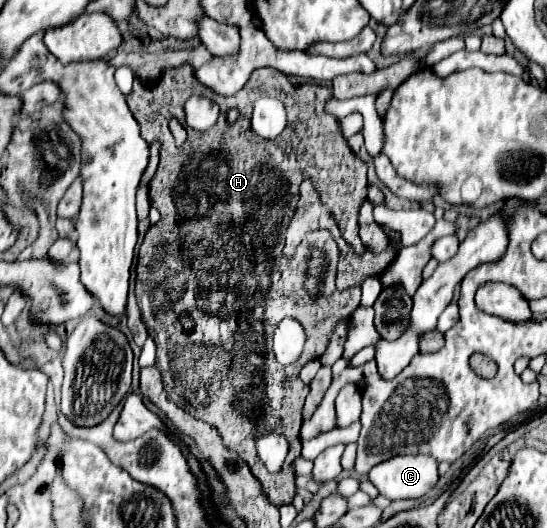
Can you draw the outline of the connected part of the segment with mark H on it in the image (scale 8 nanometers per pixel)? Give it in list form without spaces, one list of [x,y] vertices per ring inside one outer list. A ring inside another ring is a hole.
[[[185,64],[177,70],[167,70],[159,80],[151,82],[151,84],[141,84],[139,80],[135,80],[133,94],[127,96],[127,104],[133,112],[133,118],[141,126],[141,136],[149,144],[153,140],[159,140],[163,146],[157,174],[153,176],[153,180],[149,184],[151,204],[161,212],[161,220],[155,226],[151,226],[145,234],[145,240],[141,244],[139,258],[137,258],[137,284],[135,284],[135,294],[137,294],[141,314],[143,314],[143,322],[147,326],[149,336],[155,340],[155,346],[157,346],[157,368],[161,370],[169,400],[175,402],[177,406],[185,408],[197,420],[203,420],[219,430],[223,444],[229,450],[237,452],[249,464],[251,472],[261,482],[263,492],[267,494],[267,498],[273,506],[291,504],[293,496],[295,496],[295,476],[291,470],[291,462],[301,452],[301,440],[299,440],[299,428],[303,422],[301,408],[303,408],[305,394],[309,390],[299,380],[299,370],[307,362],[319,358],[325,352],[329,338],[333,334],[333,326],[337,326],[337,322],[351,316],[351,312],[359,306],[361,288],[357,284],[361,284],[365,276],[371,276],[371,274],[379,276],[381,270],[393,258],[393,248],[389,248],[381,254],[373,254],[371,250],[365,252],[365,248],[361,248],[357,218],[359,218],[361,204],[367,200],[367,166],[349,148],[347,140],[341,134],[339,122],[325,112],[325,100],[329,96],[331,96],[331,90],[327,86],[319,86],[319,84],[295,86],[279,70],[261,68],[251,74],[249,82],[245,84],[245,88],[241,92],[237,92],[231,98],[223,98],[223,96],[217,96],[215,92],[205,90],[195,80],[193,68],[189,64]],[[265,92],[277,92],[277,100],[283,102],[283,106],[287,110],[287,118],[291,118],[289,124],[285,126],[285,130],[273,140],[261,138],[251,128],[253,100]],[[189,96],[207,96],[221,106],[221,114],[219,114],[219,120],[215,126],[211,126],[205,132],[197,132],[185,124],[183,104],[187,102]],[[229,108],[237,108],[241,112],[239,120],[233,126],[225,124],[225,116],[223,116]],[[171,116],[175,116],[181,124],[185,124],[185,128],[189,132],[189,138],[181,148],[175,146],[173,136],[169,132]],[[305,178],[311,178],[313,182],[327,182],[329,192],[327,192],[327,196],[323,196],[323,202],[331,206],[333,218],[339,220],[339,229],[338,226],[309,226],[309,232],[319,229],[329,230],[332,227],[332,235],[336,237],[335,242],[339,244],[339,250],[337,250],[337,244],[317,242],[317,234],[311,234],[297,248],[297,254],[295,254],[297,258],[287,260],[281,252],[283,242],[285,242],[283,236],[285,236],[285,230],[293,216],[293,208],[299,198],[299,184]],[[309,242],[313,246],[315,244],[321,246],[321,250],[325,250],[325,254],[331,262],[327,266],[327,270],[321,274],[321,292],[323,294],[319,294],[317,298],[313,298],[313,294],[305,294],[305,288],[303,288],[303,284],[305,284],[305,250],[309,250]],[[337,258],[339,258],[337,288],[343,292],[339,292],[333,284]],[[237,294],[251,296],[253,304],[247,304],[247,306],[239,308],[239,312],[237,312]],[[183,314],[195,322],[195,328],[191,332],[185,332],[181,326]],[[295,314],[305,326],[307,342],[305,342],[305,348],[303,348],[299,360],[283,368],[277,364],[273,348],[271,348],[273,330],[275,330],[275,324],[283,316],[295,318]],[[311,346],[313,348],[317,346],[313,354],[307,352],[307,348],[311,350]],[[283,380],[289,380],[287,388],[283,388]],[[263,432],[279,432],[289,442],[287,462],[283,464],[281,472],[271,474],[265,468],[265,464],[257,458],[255,440],[257,440],[257,434],[263,434]]]

